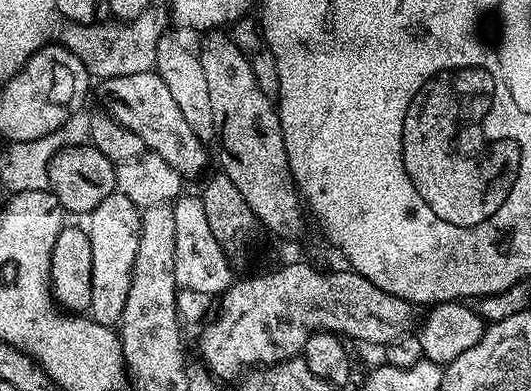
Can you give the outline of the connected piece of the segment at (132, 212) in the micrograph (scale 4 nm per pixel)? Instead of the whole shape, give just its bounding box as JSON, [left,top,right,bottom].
[86,192,142,328]

